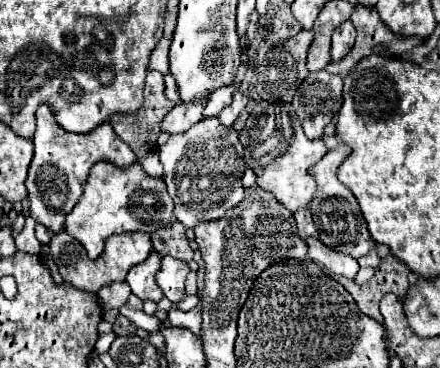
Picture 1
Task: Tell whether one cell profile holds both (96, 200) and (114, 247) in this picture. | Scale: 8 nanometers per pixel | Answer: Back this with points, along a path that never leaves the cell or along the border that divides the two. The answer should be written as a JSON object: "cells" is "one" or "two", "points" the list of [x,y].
{"cells":"two","points":[[67,233],[83,245],[87,256],[92,261],[101,257],[101,254],[104,253],[105,242],[114,235],[138,231],[146,232],[150,235]]}

